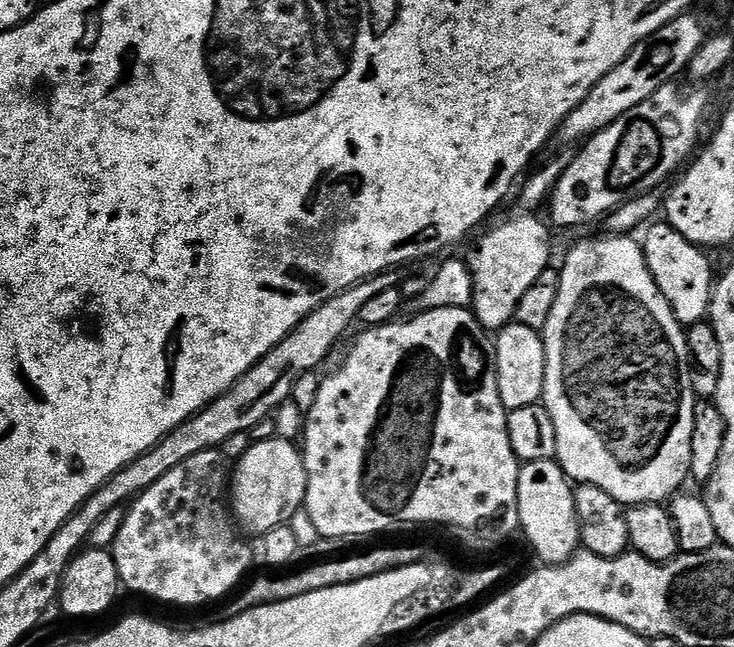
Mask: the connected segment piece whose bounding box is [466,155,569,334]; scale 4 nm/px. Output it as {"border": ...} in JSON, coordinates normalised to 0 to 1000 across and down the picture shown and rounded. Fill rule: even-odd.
{"border":[[[772,240],[763,241],[759,247],[749,249],[743,260],[733,261],[730,267],[726,264],[713,280],[714,292],[703,309],[704,321],[677,352],[668,354],[650,374],[649,385],[635,396],[644,433],[644,461],[640,474],[649,487],[650,498],[666,515],[680,515],[683,507],[702,496],[706,467],[711,467],[711,454],[717,454],[717,448],[722,448],[722,442],[728,442],[728,436],[733,436],[737,423],[753,406],[752,383],[747,379],[749,346],[730,326],[734,321],[737,326],[745,317],[747,306],[752,301],[752,291],[771,263],[774,249]]]}

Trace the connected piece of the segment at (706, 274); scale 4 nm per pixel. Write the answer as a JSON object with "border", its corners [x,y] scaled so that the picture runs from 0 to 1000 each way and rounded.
{"border":[[[909,343],[892,346],[890,345],[876,360],[879,365],[875,365],[880,411],[896,442],[896,448],[905,456],[907,467],[913,467],[913,479],[922,498],[928,504],[952,501],[966,487],[970,474],[973,420],[970,427],[970,408],[965,403],[966,391],[960,385],[952,383],[950,377],[941,377],[935,366],[924,362],[924,355],[914,352]]]}

